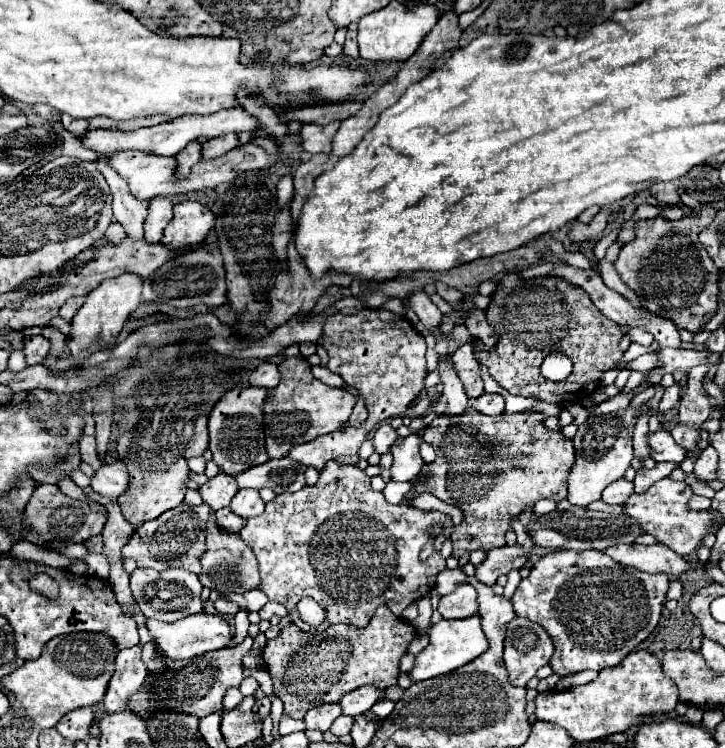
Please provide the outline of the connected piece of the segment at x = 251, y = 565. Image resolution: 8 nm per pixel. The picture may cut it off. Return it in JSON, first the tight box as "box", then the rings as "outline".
{"box":[199,511,261,595],"outline":[[[211,511],[209,515],[205,537],[207,537],[207,547],[205,547],[205,553],[201,555],[201,573],[199,573],[199,581],[203,587],[211,591],[219,591],[221,595],[229,595],[229,593],[243,595],[245,591],[259,589],[261,577],[259,577],[257,557],[251,545],[245,543],[239,533],[229,533],[221,529],[215,521],[215,511]]]}

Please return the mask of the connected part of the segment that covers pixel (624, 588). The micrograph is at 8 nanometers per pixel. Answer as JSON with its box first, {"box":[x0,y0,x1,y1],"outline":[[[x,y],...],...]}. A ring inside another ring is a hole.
{"box":[515,551,669,677],"outline":[[[553,551],[539,559],[531,569],[529,577],[521,579],[515,595],[515,613],[541,623],[555,643],[555,653],[551,657],[551,669],[559,677],[579,673],[585,669],[601,671],[605,667],[617,665],[635,647],[645,641],[659,623],[665,595],[669,589],[669,577],[665,573],[651,575],[633,567],[625,567],[613,561],[603,551]]]}

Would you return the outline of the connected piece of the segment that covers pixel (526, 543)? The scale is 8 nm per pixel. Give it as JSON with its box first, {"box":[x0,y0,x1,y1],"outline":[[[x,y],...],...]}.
{"box":[512,519,534,551],"outline":[[[515,519],[512,522],[512,528],[517,536],[517,543],[525,549],[525,551],[531,551],[534,547],[533,542],[527,532],[525,531],[525,527],[521,524],[519,519]]]}

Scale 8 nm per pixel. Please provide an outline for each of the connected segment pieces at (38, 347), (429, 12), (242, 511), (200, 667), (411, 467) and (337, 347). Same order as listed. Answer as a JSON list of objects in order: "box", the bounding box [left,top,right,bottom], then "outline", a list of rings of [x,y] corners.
[{"box":[23,335,51,367],"outline":[[[37,335],[37,337],[27,337],[27,339],[25,339],[25,347],[23,347],[27,365],[31,367],[31,365],[37,365],[37,363],[43,363],[43,359],[45,359],[47,353],[49,353],[49,347],[51,347],[51,343],[49,343],[45,337],[41,337],[41,335]]]},{"box":[359,1,439,61],"outline":[[[391,1],[385,9],[369,13],[359,21],[359,55],[367,61],[407,61],[423,37],[433,29],[439,19],[439,11],[435,5],[421,7],[405,7],[397,1]]]},{"box":[229,489,265,519],"outline":[[[241,489],[241,491],[233,497],[229,509],[231,509],[233,513],[237,513],[237,515],[249,519],[249,517],[261,515],[263,509],[265,509],[265,503],[263,503],[263,499],[259,497],[259,491]]]},{"box":[127,637,253,719],"outline":[[[247,637],[241,645],[233,649],[217,649],[213,653],[205,653],[201,657],[193,657],[189,661],[169,661],[163,673],[153,677],[153,683],[143,683],[141,691],[129,697],[127,709],[137,713],[141,719],[149,719],[153,713],[163,709],[173,709],[177,713],[189,713],[197,719],[207,717],[209,713],[221,711],[221,699],[229,687],[239,687],[243,681],[243,665],[241,659],[249,653],[253,639]]]},{"box":[391,433,423,481],"outline":[[[411,433],[409,437],[401,439],[401,443],[391,447],[393,481],[411,481],[421,471],[423,459],[419,455],[419,445],[421,445],[421,437],[417,433]]]},{"box":[289,309,427,469],"outline":[[[361,309],[357,315],[335,313],[327,317],[321,345],[329,353],[329,371],[343,377],[343,381],[359,391],[359,397],[365,401],[369,411],[367,421],[357,429],[345,429],[337,435],[323,435],[317,439],[297,445],[289,451],[289,457],[303,465],[313,465],[323,469],[327,461],[341,455],[357,455],[363,439],[377,429],[377,425],[391,417],[403,417],[405,409],[419,397],[425,389],[423,381],[427,375],[425,361],[425,339],[415,331],[415,327],[401,315],[383,309]]]}]

